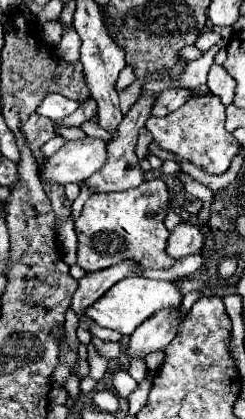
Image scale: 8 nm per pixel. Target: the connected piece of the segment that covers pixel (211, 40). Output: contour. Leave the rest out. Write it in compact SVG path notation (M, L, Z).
M207 30L207 32L203 32L203 34L199 36L199 42L197 42L195 46L205 54L205 52L207 52L211 46L215 46L219 40L221 40L221 36L219 36L219 34L215 34L215 32Z

